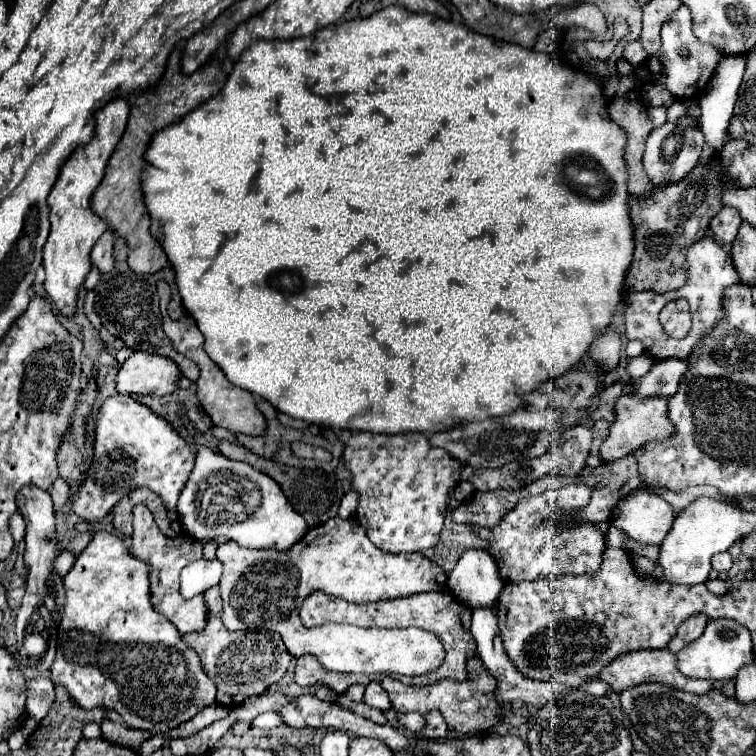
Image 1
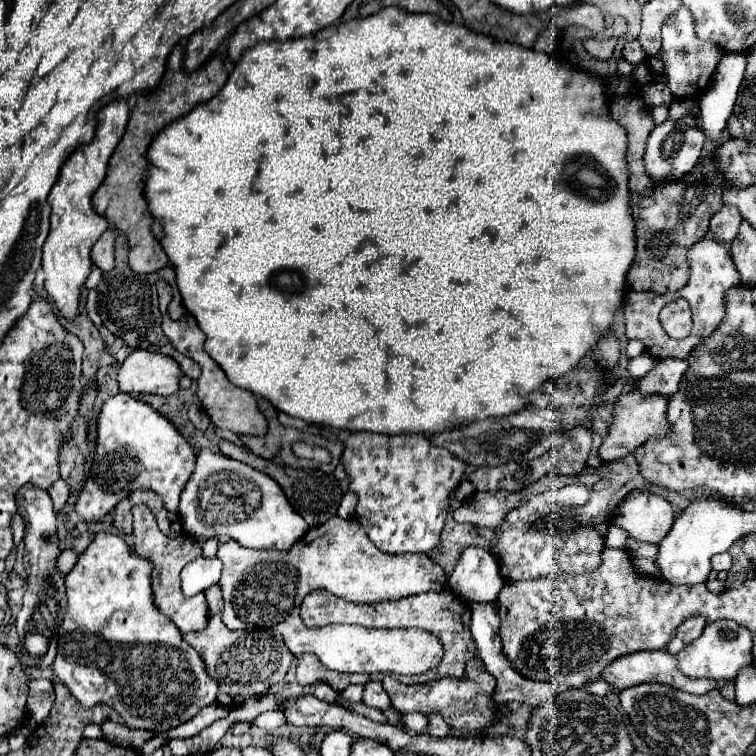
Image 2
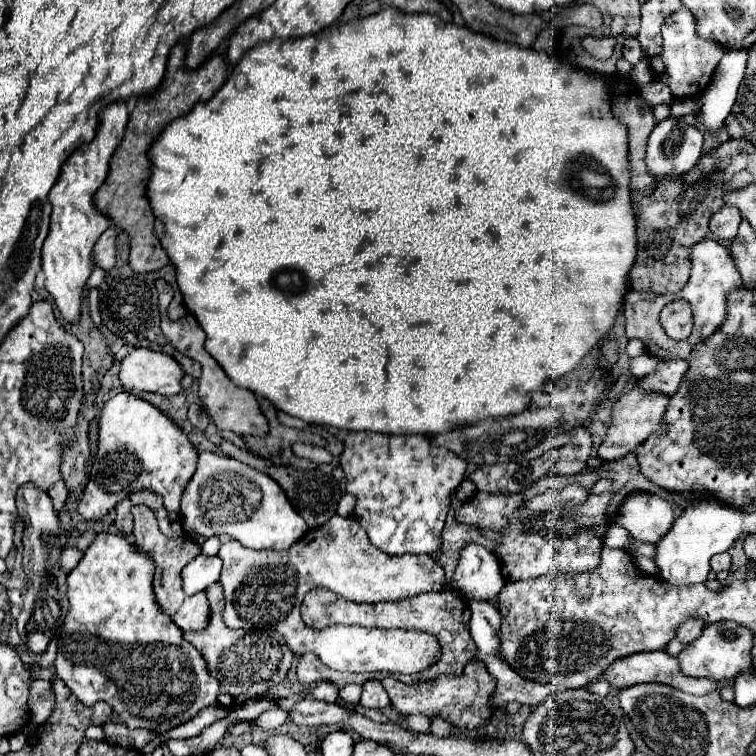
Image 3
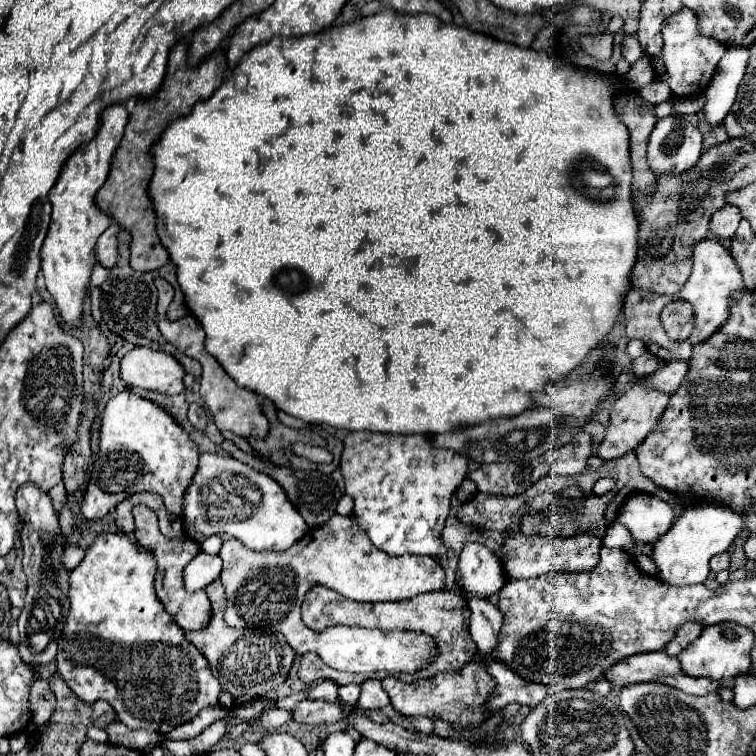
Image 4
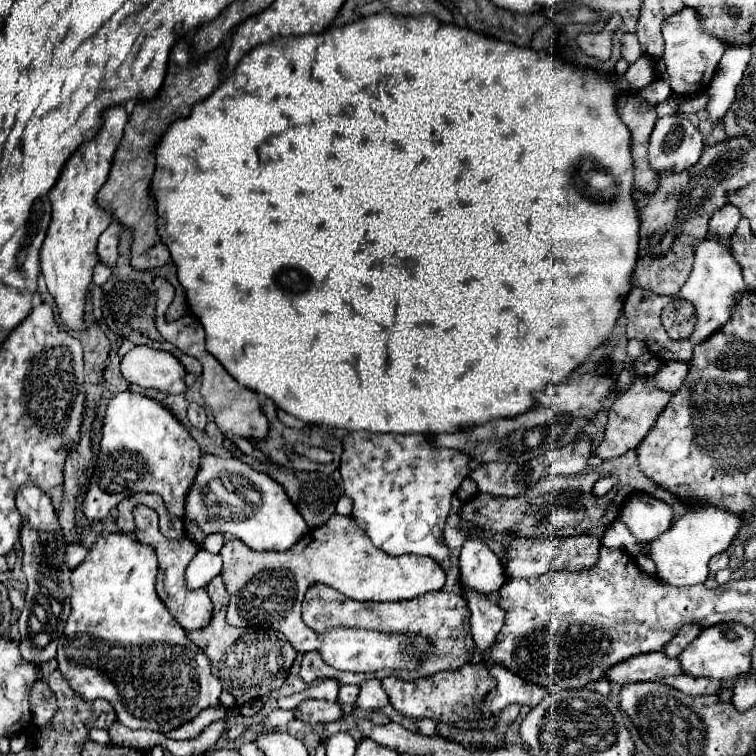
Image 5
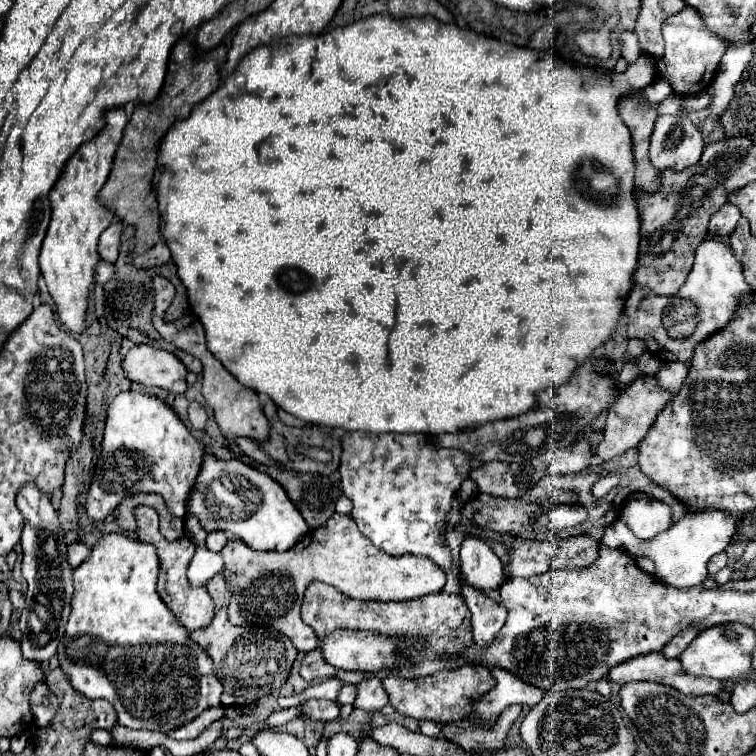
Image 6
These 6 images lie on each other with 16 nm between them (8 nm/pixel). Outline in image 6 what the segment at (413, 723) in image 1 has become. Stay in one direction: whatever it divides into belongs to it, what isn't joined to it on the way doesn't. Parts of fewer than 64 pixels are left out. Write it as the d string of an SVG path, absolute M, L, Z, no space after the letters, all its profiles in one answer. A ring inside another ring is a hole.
M419 720L419 728L420 732L426 736L442 738L444 740L446 739L446 737L442 734L439 725L431 720Z

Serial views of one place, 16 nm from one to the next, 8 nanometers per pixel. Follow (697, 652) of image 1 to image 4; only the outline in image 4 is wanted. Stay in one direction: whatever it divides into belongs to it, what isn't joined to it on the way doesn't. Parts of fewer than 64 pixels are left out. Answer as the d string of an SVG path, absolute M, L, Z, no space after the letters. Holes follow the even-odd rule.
M736 622L712 624L702 630L702 634L678 654L680 668L684 674L694 678L712 678L712 680L730 680L750 670L750 650L754 646L754 632Z

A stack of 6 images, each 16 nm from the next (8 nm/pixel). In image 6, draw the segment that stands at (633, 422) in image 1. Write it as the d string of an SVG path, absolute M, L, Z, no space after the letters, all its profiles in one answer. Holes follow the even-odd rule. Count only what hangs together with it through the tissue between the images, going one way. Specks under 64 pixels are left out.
M638 376L630 384L630 388L624 390L616 398L616 402L612 404L612 408L608 412L606 428L604 428L604 440L596 448L596 456L600 456L602 460L610 460L614 456L624 454L630 448L636 448L644 440L644 436L648 434L648 430L652 428L652 424L656 422L656 416L670 402L670 398L672 398L672 394L668 394L666 390L662 390L652 376Z

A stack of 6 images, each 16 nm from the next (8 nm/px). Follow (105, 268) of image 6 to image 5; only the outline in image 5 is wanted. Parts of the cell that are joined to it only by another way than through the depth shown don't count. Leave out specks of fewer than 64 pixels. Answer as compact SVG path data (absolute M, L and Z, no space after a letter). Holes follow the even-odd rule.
M96 264L94 266L94 274L92 274L92 286L100 286L104 280L108 280L112 268L104 266L104 264Z

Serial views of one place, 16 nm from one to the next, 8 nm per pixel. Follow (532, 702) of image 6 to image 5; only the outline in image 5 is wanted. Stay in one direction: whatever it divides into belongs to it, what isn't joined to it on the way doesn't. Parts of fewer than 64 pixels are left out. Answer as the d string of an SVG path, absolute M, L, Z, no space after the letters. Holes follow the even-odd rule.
M492 664L492 666L488 666L488 670L496 678L498 684L490 692L490 696L486 696L486 700L480 704L484 720L500 714L502 708L506 708L512 702L526 704L526 706L534 708L548 694L548 690L544 686L524 682L520 676L516 676L514 672L510 672L506 666Z

